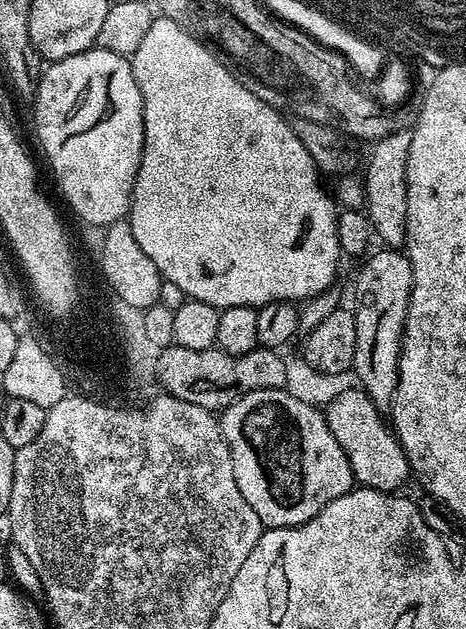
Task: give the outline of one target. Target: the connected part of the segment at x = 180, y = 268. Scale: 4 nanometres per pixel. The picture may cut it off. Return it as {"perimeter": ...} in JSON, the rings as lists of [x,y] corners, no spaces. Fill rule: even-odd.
{"perimeter":[[[155,18],[148,34],[140,41],[140,50],[132,57],[134,77],[140,86],[142,95],[142,117],[144,118],[144,150],[142,165],[134,183],[134,196],[130,199],[128,219],[132,226],[132,234],[136,234],[136,242],[156,262],[163,278],[176,282],[180,290],[191,300],[208,302],[216,309],[231,308],[232,306],[248,306],[261,308],[277,300],[292,300],[305,302],[311,296],[331,291],[334,275],[338,272],[338,239],[336,238],[336,222],[339,209],[335,201],[322,189],[320,173],[312,162],[312,154],[304,150],[304,142],[296,138],[289,119],[277,108],[268,106],[252,90],[240,86],[231,72],[223,66],[213,54],[205,48],[192,34],[182,29],[181,24],[165,18]]]}

